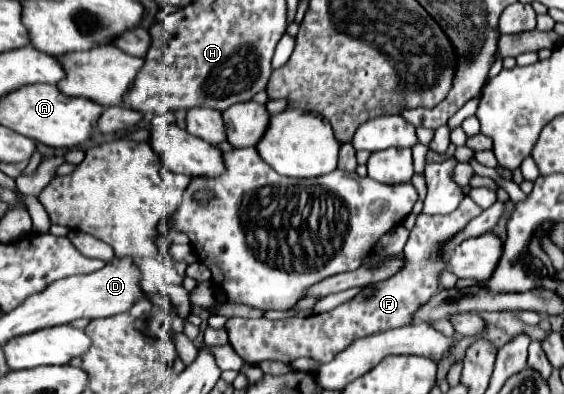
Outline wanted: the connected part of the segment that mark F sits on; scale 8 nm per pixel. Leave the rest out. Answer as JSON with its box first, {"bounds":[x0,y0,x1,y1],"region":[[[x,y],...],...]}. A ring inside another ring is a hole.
{"bounds":[227,196,483,364],"region":[[[465,196],[461,206],[447,216],[419,214],[405,246],[403,268],[389,280],[363,286],[353,300],[325,314],[315,314],[307,318],[297,316],[297,318],[283,318],[283,320],[229,318],[227,332],[229,332],[229,342],[233,350],[249,364],[261,364],[263,360],[279,360],[289,364],[301,356],[313,358],[319,364],[327,364],[333,360],[335,354],[345,350],[357,338],[411,324],[411,314],[423,302],[427,302],[427,298],[431,298],[431,294],[435,294],[435,290],[439,288],[439,274],[447,266],[447,260],[441,252],[443,246],[455,234],[465,230],[465,226],[473,218],[477,218],[481,212],[483,210],[469,196]]]}

